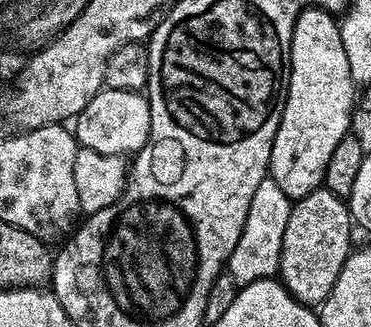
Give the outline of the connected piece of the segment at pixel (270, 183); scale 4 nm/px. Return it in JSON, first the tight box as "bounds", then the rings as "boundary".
{"bounds":[226,175,292,288],"boundary":[[[268,175],[264,181],[260,181],[259,188],[256,189],[255,196],[252,197],[248,207],[244,233],[237,241],[226,266],[227,274],[233,277],[234,283],[239,288],[254,284],[258,280],[273,278],[279,272],[282,240],[292,206],[292,201],[276,185],[273,178]]]}

